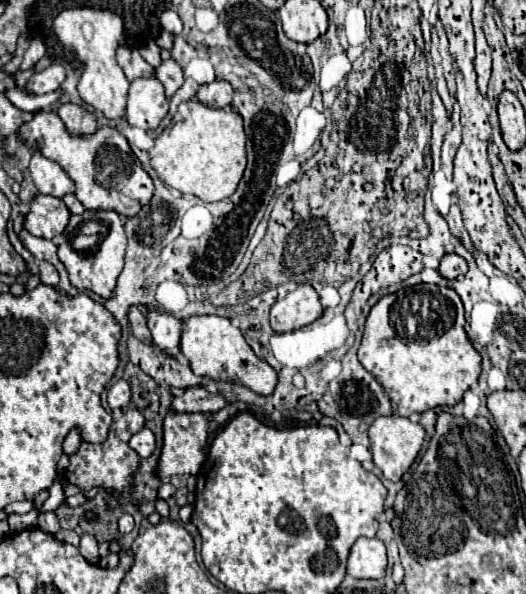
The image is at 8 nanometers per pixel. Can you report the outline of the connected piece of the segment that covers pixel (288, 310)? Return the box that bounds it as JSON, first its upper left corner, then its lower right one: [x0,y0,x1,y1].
[270,284,322,332]

